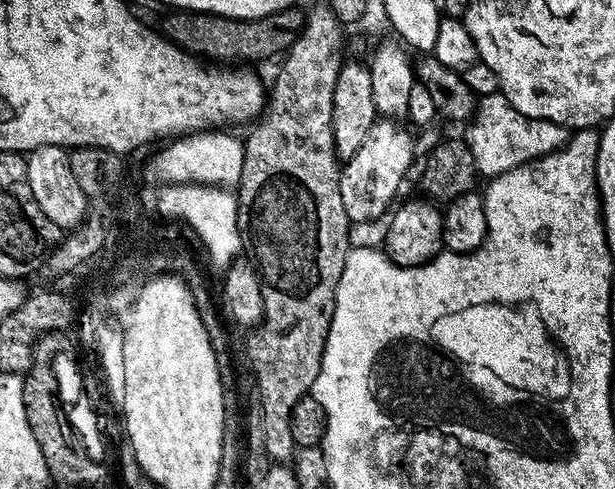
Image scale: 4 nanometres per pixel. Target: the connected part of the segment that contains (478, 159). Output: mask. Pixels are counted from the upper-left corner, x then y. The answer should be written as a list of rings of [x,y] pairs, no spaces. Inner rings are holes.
[[[500,91],[479,99],[476,113],[468,127],[470,129],[464,133],[464,139],[474,156],[477,173],[484,178],[500,176],[536,160],[538,156],[547,156],[564,147],[572,135],[561,124],[546,119],[532,119],[522,114]]]

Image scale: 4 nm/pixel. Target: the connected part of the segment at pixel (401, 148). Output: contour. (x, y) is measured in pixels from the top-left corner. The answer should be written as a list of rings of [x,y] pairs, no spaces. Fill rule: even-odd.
[[[392,118],[377,119],[358,154],[343,165],[340,173],[342,206],[346,206],[346,214],[353,225],[368,224],[393,207],[392,199],[414,161],[413,141],[413,133],[408,133],[400,122]]]

